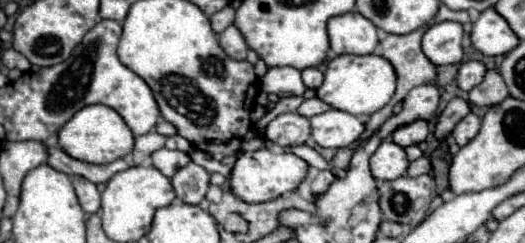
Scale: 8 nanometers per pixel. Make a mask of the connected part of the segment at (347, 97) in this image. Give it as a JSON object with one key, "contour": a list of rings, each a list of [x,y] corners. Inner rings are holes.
{"contour":[[[343,54],[333,58],[327,64],[325,80],[317,88],[317,96],[327,102],[331,108],[349,112],[353,116],[369,116],[377,110],[381,110],[391,96],[395,94],[395,70],[389,60],[383,56],[367,54],[367,56],[355,56],[355,54]]]}

